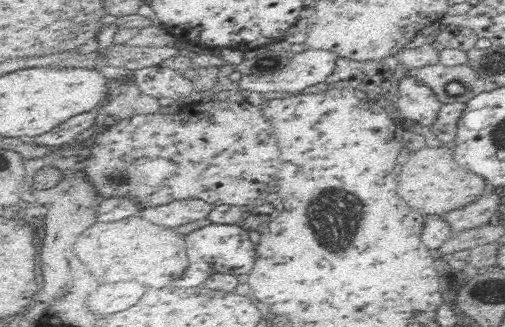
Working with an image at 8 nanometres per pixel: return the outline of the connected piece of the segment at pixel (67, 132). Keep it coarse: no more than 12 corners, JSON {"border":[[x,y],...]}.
{"border":[[80,114],[48,134],[26,138],[38,147],[70,144],[78,132],[88,132],[99,114]]}

